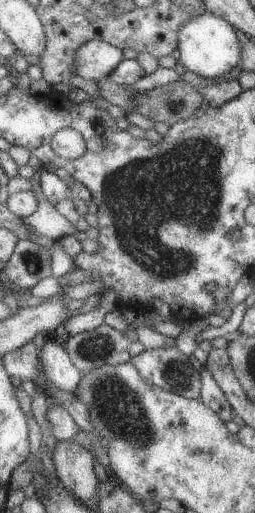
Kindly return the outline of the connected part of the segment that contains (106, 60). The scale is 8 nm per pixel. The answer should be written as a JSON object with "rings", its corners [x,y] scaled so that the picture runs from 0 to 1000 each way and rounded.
{"rings":[[[337,80],[290,105],[294,144],[373,162],[404,158],[478,117],[478,99],[408,80]]]}

